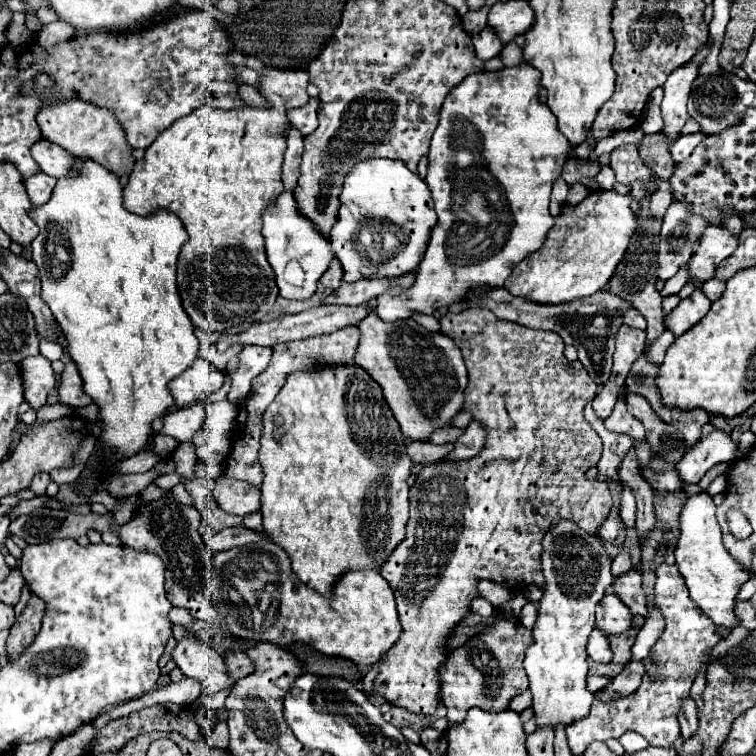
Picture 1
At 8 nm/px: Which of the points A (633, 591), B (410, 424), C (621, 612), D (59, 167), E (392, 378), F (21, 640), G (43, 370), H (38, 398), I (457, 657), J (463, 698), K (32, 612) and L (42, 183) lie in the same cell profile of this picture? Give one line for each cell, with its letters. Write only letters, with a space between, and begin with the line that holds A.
A
B E
C
D
F K
G H
I J
L

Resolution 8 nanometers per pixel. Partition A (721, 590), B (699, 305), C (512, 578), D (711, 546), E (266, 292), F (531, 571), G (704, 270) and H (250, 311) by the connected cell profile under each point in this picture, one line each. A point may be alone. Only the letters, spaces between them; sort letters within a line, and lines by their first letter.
A D
B
C F
E H
G

